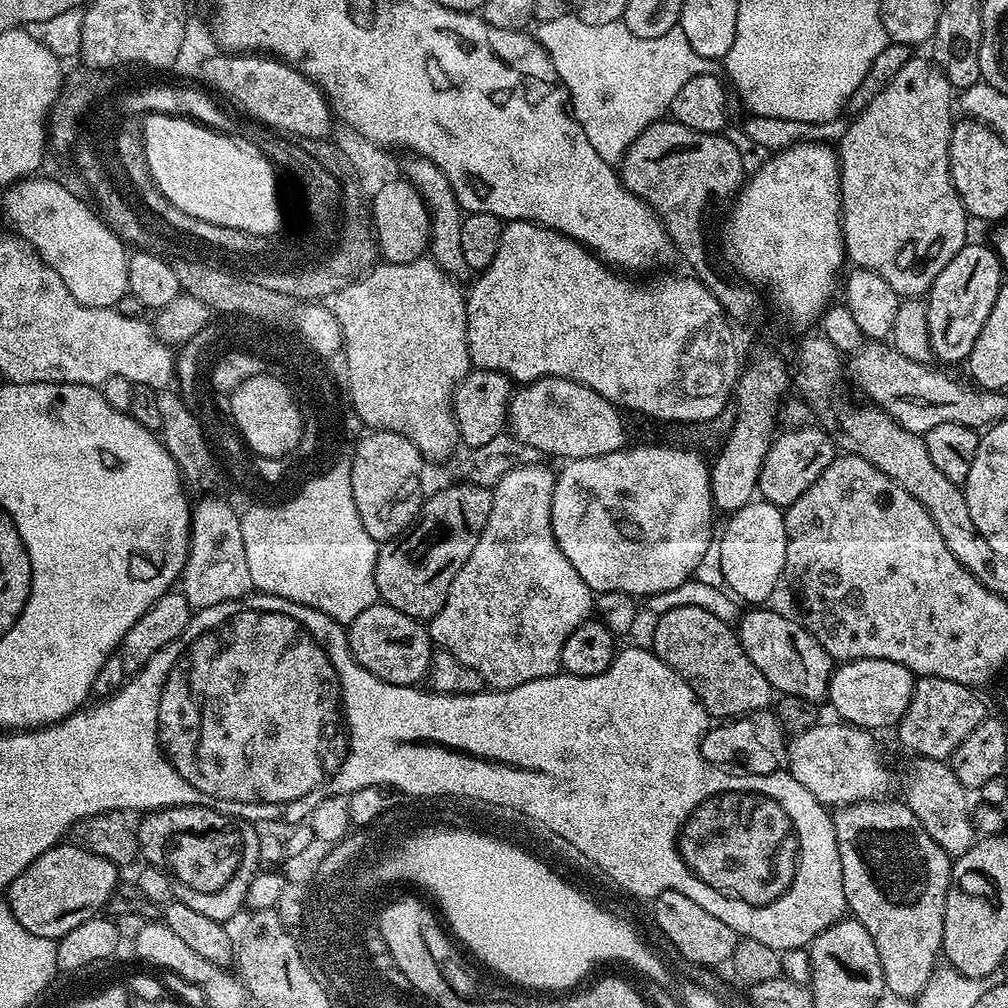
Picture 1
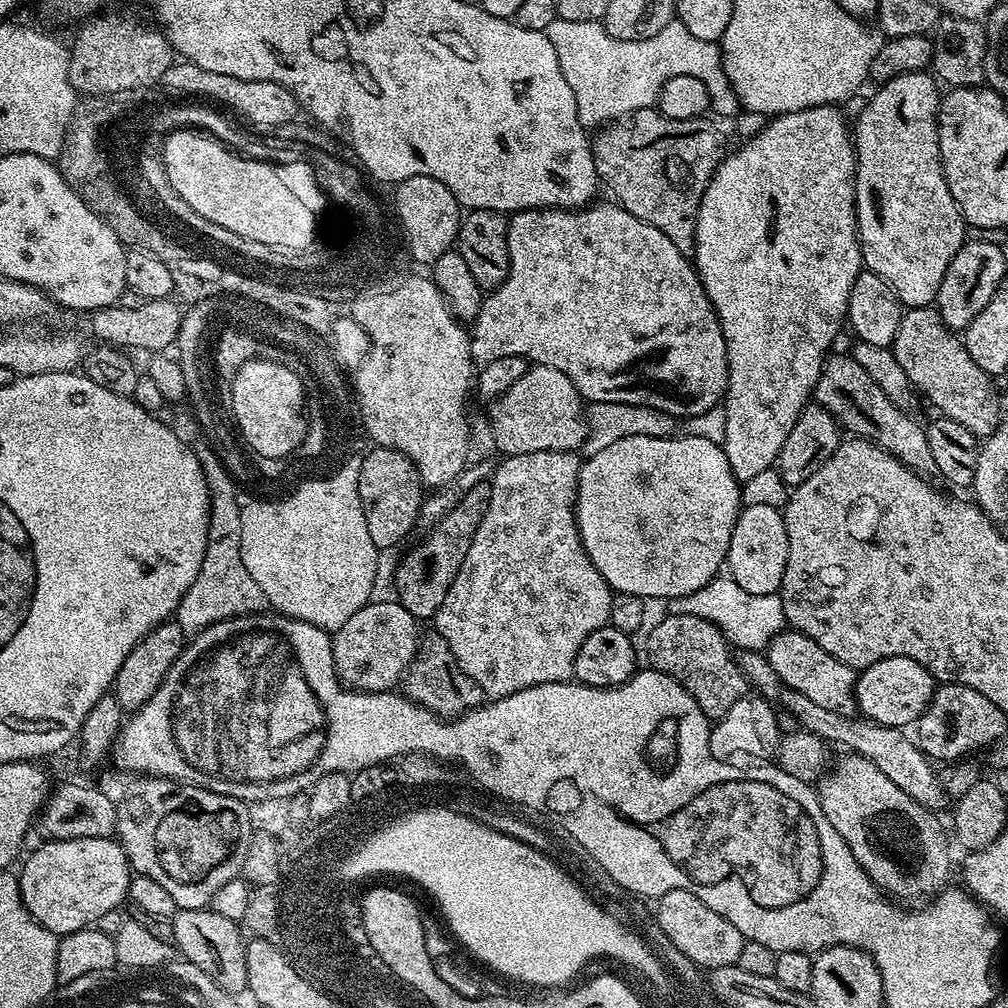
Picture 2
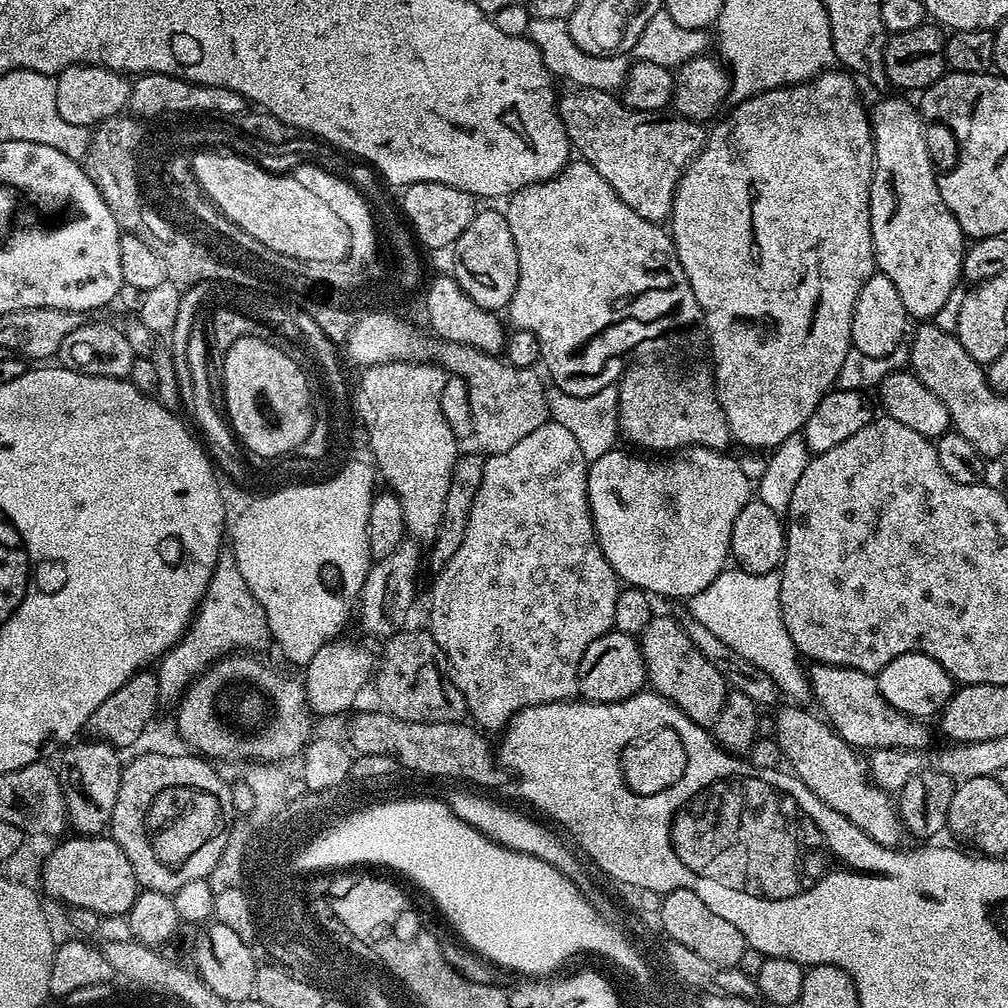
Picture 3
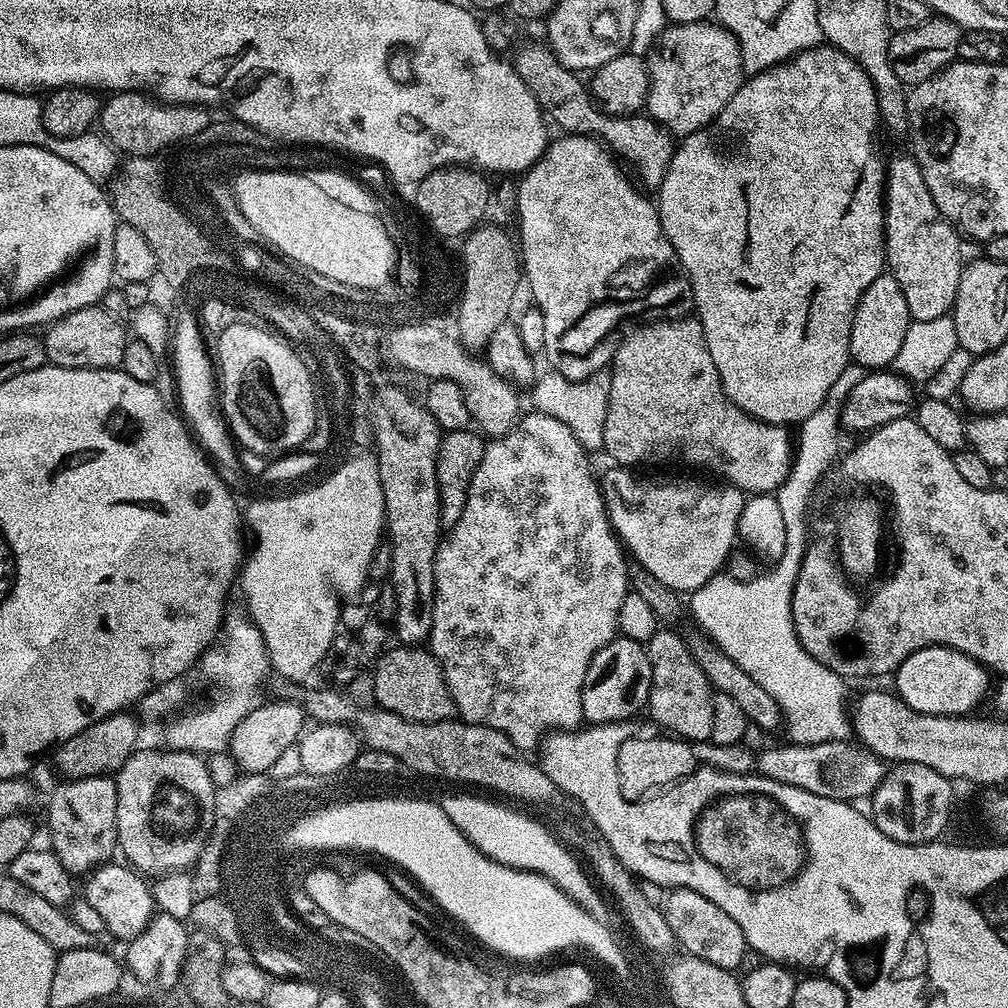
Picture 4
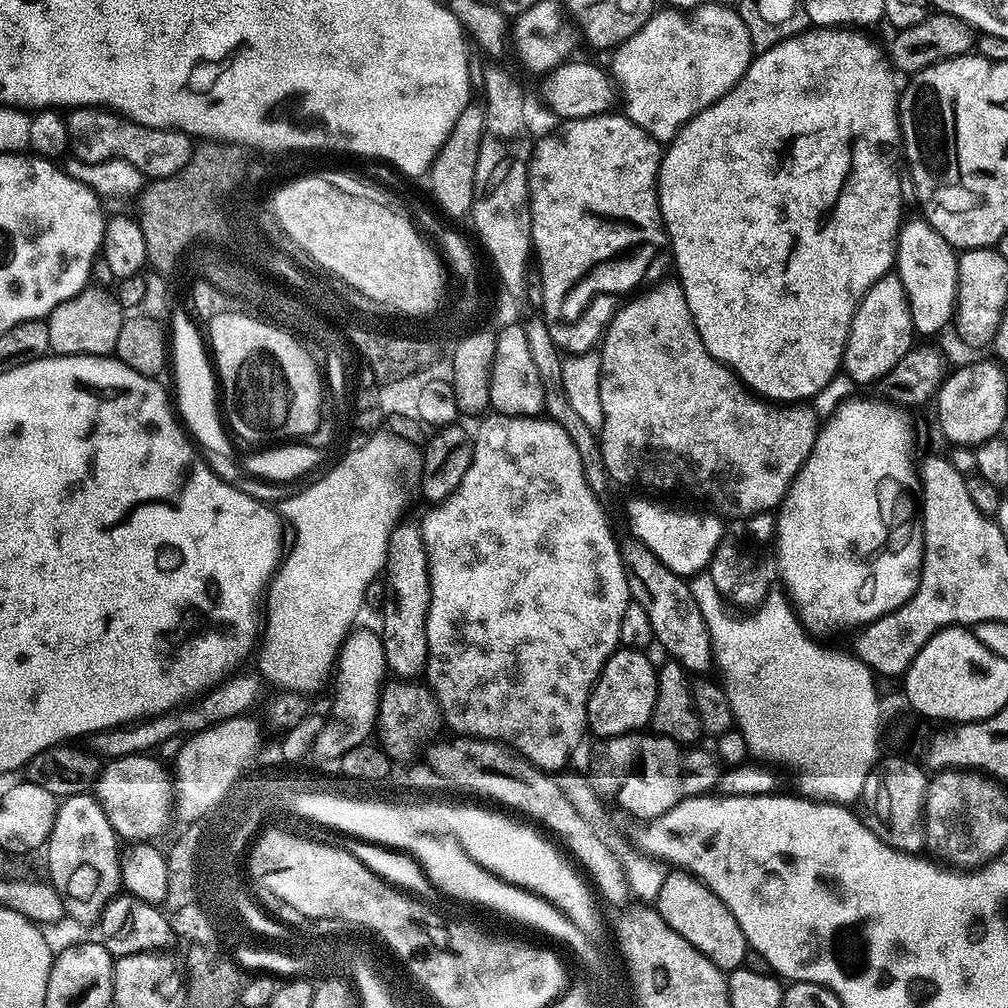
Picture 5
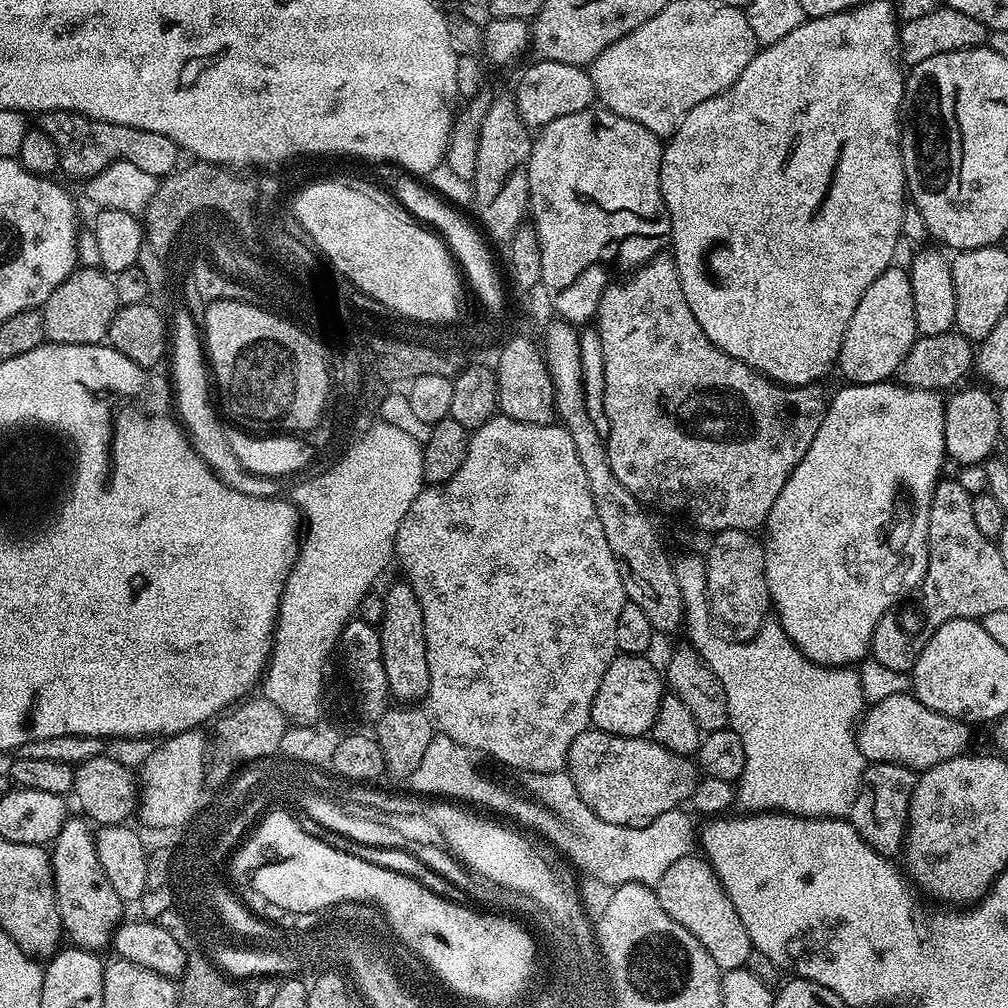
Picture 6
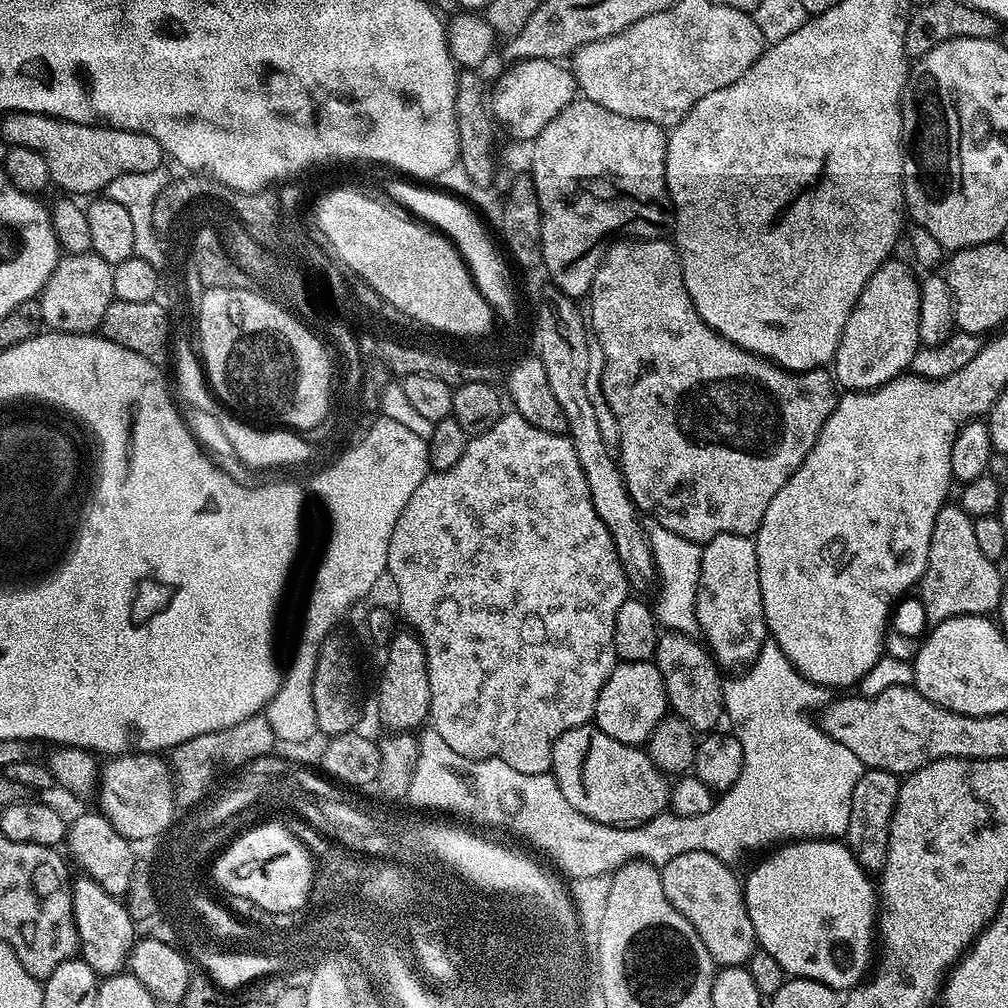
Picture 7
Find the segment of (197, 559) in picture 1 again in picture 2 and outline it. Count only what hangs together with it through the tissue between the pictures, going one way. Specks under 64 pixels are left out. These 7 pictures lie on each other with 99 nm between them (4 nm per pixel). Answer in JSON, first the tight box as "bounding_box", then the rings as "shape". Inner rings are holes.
{"bounding_box":[157,406,269,636],"shape":[[[165,406],[157,412],[160,421],[167,425],[178,440],[187,445],[202,466],[203,476],[206,478],[207,490],[211,494],[211,510],[209,512],[207,546],[203,554],[202,567],[198,578],[191,583],[190,589],[183,595],[182,602],[176,607],[174,613],[175,623],[182,626],[186,636],[193,636],[208,628],[216,621],[229,620],[235,616],[250,616],[263,612],[269,607],[266,594],[262,594],[262,586],[250,578],[250,574],[235,566],[224,568],[224,528],[234,530],[242,523],[242,514],[231,497],[230,485],[226,482],[225,475],[215,457],[209,455],[212,444],[206,439],[206,432],[192,422],[194,416],[191,411],[178,412],[174,406]]]}

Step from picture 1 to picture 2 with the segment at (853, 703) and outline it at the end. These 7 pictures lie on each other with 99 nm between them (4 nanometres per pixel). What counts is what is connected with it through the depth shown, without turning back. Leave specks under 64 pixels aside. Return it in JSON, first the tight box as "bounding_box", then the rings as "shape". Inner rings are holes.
{"bounding_box":[856,658,937,730],"shape":[[[886,658],[874,662],[863,669],[856,678],[856,708],[861,717],[882,726],[901,730],[915,725],[916,719],[926,710],[926,706],[936,693],[937,681],[914,658]]]}

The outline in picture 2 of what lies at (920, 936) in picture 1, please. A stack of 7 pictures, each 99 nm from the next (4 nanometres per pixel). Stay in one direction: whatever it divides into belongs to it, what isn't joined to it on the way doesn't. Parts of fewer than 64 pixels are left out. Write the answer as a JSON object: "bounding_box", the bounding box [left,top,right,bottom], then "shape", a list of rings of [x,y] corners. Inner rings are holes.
{"bounding_box":[818,752,950,906],"shape":[[[857,752],[840,755],[844,756],[837,758],[836,765],[834,760],[818,781],[822,814],[842,834],[858,866],[885,897],[908,906],[931,901],[949,883],[950,840],[944,837],[937,813],[914,802],[906,790],[898,790],[866,757]]]}

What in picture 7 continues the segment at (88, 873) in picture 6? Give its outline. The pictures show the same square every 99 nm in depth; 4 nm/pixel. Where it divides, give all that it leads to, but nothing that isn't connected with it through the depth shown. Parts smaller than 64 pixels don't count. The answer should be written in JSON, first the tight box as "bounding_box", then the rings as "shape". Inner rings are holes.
{"bounding_box":[72,878,138,978],"shape":[[[87,878],[72,880],[72,913],[80,935],[79,955],[97,974],[105,978],[119,973],[128,963],[128,955],[138,935],[127,908],[117,897],[106,894],[98,882]]]}

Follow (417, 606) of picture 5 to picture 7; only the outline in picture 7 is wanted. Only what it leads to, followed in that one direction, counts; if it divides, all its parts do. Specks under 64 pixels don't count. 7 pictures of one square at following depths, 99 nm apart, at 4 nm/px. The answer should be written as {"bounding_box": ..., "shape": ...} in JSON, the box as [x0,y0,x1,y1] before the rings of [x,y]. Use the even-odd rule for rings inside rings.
{"bounding_box":[376,630,430,734],"shape":[[[400,630],[386,645],[386,652],[388,657],[385,658],[384,669],[380,672],[380,693],[376,696],[376,712],[380,715],[381,722],[388,727],[389,733],[408,734],[419,729],[429,719],[430,680],[426,670],[424,648],[411,631]]]}

